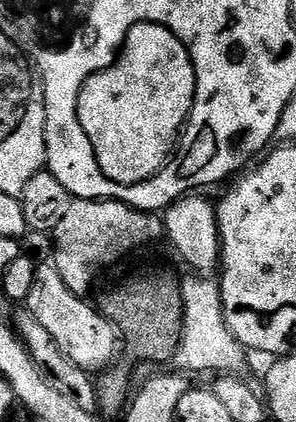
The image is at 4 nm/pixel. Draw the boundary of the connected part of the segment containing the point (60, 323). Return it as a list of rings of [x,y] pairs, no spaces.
[[[50,262],[38,264],[33,289],[25,300],[32,315],[49,329],[53,341],[67,354],[69,361],[88,373],[102,373],[116,362],[115,350],[121,343],[121,335],[114,323],[94,306],[87,304],[86,298],[77,296],[61,281],[61,273]]]

